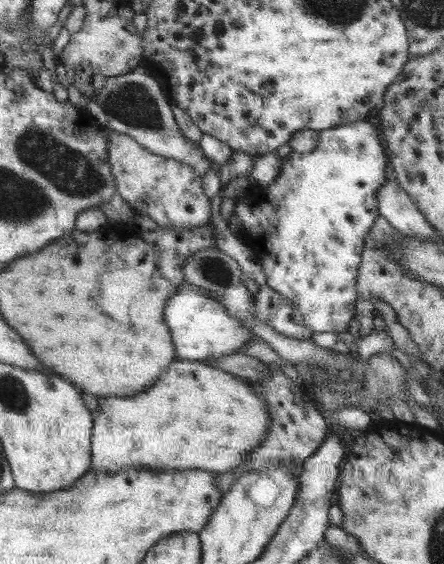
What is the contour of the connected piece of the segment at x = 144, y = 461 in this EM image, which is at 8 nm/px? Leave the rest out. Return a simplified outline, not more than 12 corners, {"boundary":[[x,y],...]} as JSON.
{"boundary":[[177,360],[101,398],[92,469],[233,470],[265,442],[245,378]]}

